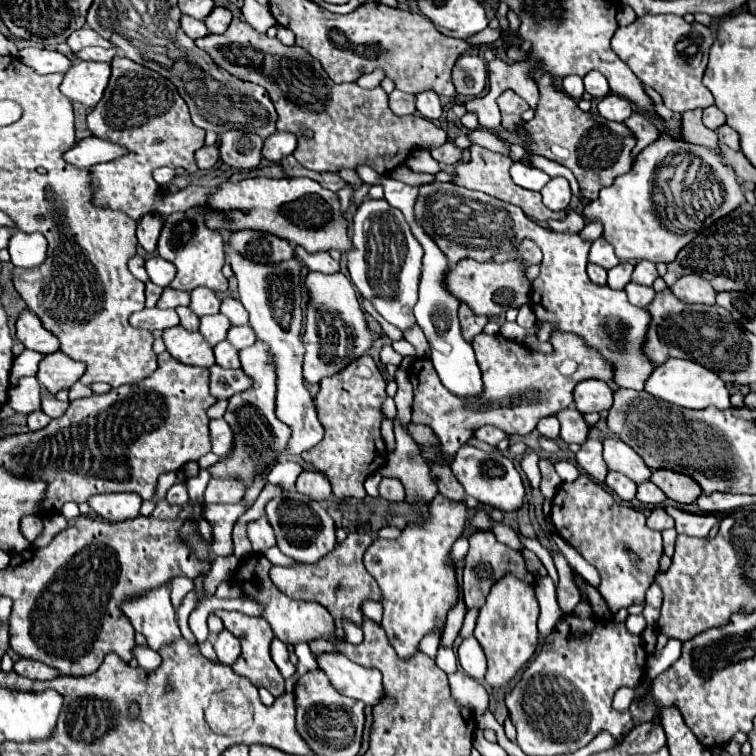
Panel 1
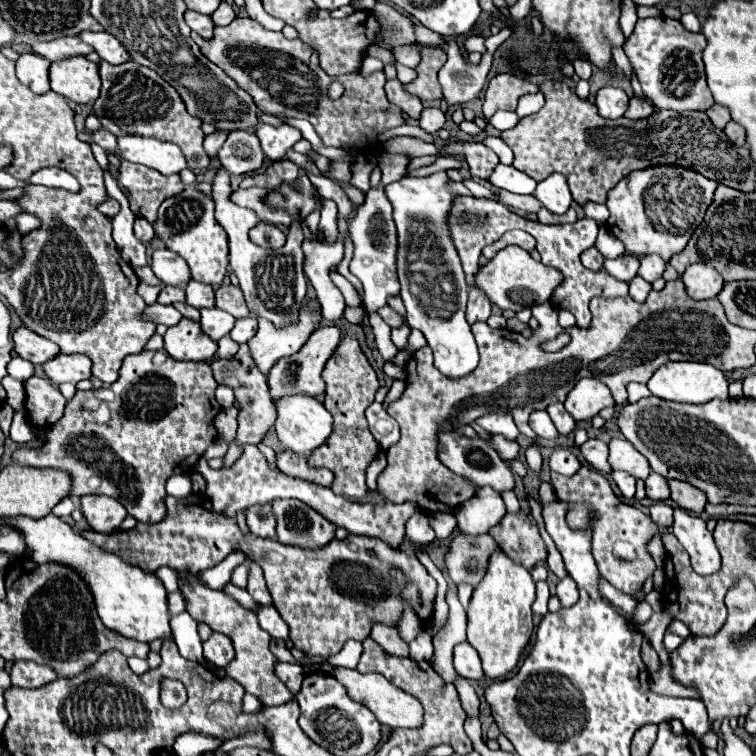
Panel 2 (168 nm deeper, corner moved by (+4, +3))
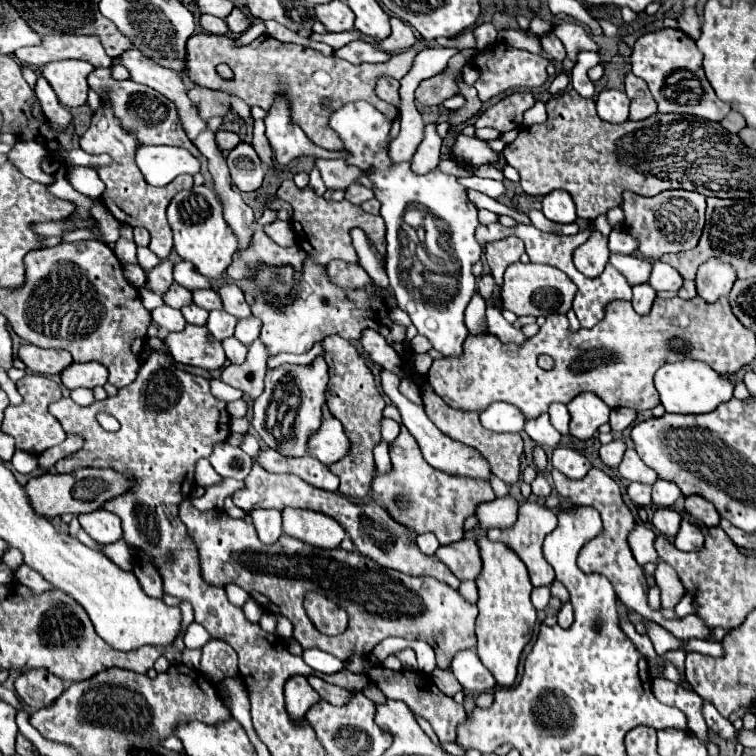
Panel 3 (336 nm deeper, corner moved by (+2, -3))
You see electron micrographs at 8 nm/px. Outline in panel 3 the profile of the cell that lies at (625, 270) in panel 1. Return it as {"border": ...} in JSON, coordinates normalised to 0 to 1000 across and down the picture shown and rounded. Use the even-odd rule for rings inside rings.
{"border":[[[808,336],[806,347],[821,360],[827,362],[827,368],[832,370],[835,378],[840,376],[851,376],[851,373],[858,373],[858,365],[861,365],[861,347],[856,341],[848,341],[843,336]]]}

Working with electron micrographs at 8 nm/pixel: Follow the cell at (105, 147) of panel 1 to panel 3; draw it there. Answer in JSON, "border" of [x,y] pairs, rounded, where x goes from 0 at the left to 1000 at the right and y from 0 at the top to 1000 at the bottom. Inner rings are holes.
{"border":[[[187,193],[181,220],[200,246],[221,246],[237,230],[261,230],[263,209],[239,193]]]}

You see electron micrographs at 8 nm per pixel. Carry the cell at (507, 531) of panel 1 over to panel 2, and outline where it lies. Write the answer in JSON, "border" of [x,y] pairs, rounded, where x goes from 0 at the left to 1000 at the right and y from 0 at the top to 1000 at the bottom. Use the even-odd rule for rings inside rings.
{"border":[[[668,680],[665,688],[647,701],[663,728],[684,746],[702,754],[713,741],[724,738],[724,725],[713,709],[713,698],[700,680]]]}

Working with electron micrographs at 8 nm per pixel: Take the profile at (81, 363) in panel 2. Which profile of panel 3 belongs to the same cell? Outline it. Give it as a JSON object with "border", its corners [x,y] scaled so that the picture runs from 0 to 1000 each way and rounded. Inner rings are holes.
{"border":[[[99,479],[83,489],[81,503],[91,516],[136,511],[142,505],[142,487],[136,481],[128,481],[128,479],[115,479],[115,481]]]}

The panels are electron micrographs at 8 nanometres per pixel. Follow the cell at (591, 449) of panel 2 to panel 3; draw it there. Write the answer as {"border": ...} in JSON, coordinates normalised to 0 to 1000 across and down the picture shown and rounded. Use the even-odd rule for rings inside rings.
{"border":[[[811,582],[811,585],[800,587],[800,590],[795,590],[792,601],[795,601],[795,608],[798,608],[803,616],[816,619],[819,611],[821,611],[821,606],[824,606],[824,601],[827,601],[827,595],[829,595],[829,590],[827,590],[824,582]]]}

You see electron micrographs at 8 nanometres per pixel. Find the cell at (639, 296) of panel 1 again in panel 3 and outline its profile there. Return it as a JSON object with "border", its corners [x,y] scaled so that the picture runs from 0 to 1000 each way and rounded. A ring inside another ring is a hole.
{"border":[[[845,376],[837,381],[837,397],[835,399],[845,415],[858,415],[864,397],[866,397],[866,384],[858,376]]]}

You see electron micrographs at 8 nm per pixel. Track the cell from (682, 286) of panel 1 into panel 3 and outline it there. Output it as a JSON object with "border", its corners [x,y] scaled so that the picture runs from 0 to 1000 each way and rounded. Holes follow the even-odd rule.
{"border":[[[938,341],[922,357],[922,389],[933,399],[946,399],[967,386],[972,370],[975,362],[967,349],[951,347],[951,341]]]}

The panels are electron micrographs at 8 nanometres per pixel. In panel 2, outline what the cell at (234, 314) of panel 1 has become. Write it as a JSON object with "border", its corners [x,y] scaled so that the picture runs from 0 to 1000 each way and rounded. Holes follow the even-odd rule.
{"border":[[[308,376],[290,378],[284,392],[287,392],[287,407],[303,413],[308,421],[329,418],[329,407],[327,407],[327,402],[321,397],[321,389],[313,378],[308,378]]]}

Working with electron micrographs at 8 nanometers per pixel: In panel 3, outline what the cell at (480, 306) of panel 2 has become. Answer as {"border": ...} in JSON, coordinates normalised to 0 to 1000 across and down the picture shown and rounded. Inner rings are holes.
{"border":[[[642,360],[636,362],[634,373],[631,373],[631,381],[634,381],[634,389],[642,394],[642,397],[649,397],[652,386],[655,386],[655,373],[649,368],[649,360]]]}

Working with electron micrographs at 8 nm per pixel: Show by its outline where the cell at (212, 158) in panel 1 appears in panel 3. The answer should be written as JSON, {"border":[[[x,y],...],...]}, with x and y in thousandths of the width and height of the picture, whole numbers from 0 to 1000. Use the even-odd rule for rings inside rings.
{"border":[[[287,172],[287,190],[290,190],[290,196],[300,204],[303,198],[308,198],[313,190],[319,188],[319,183],[311,177],[311,175],[306,175],[306,172]]]}

